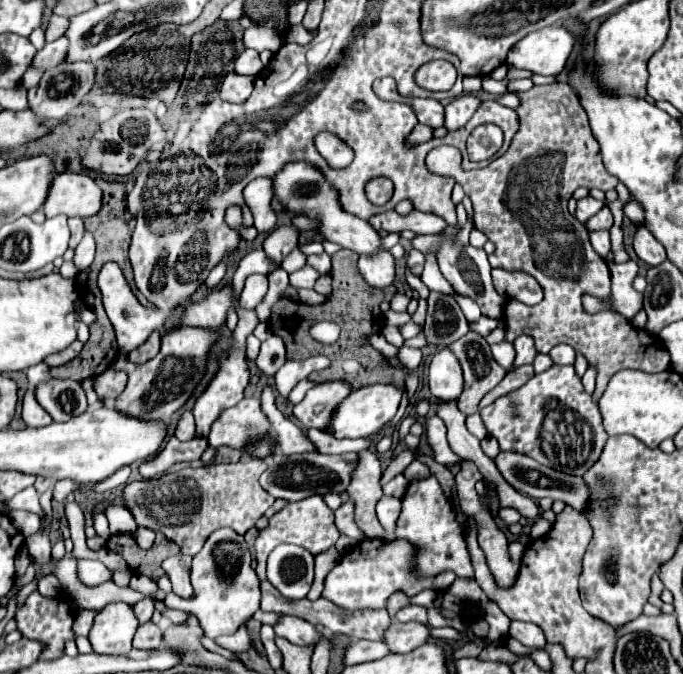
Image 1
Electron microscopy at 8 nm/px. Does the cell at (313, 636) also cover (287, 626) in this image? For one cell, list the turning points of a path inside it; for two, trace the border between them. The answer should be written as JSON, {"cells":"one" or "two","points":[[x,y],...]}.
{"cells":"one","points":[[300,627]]}

